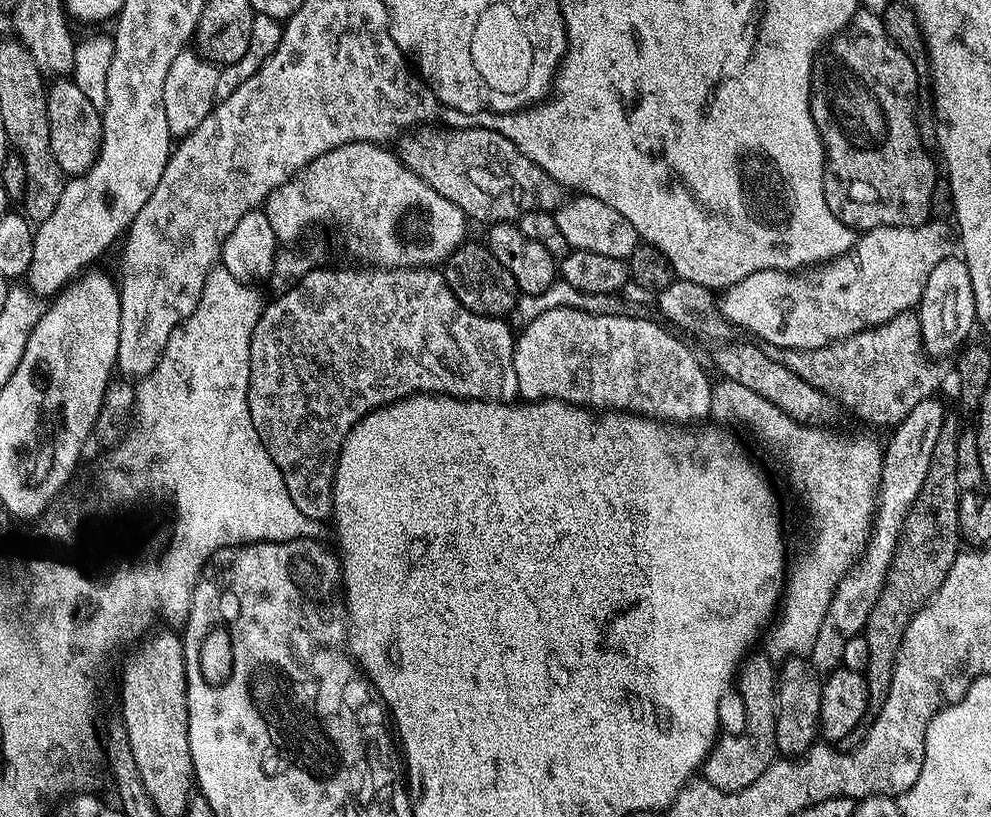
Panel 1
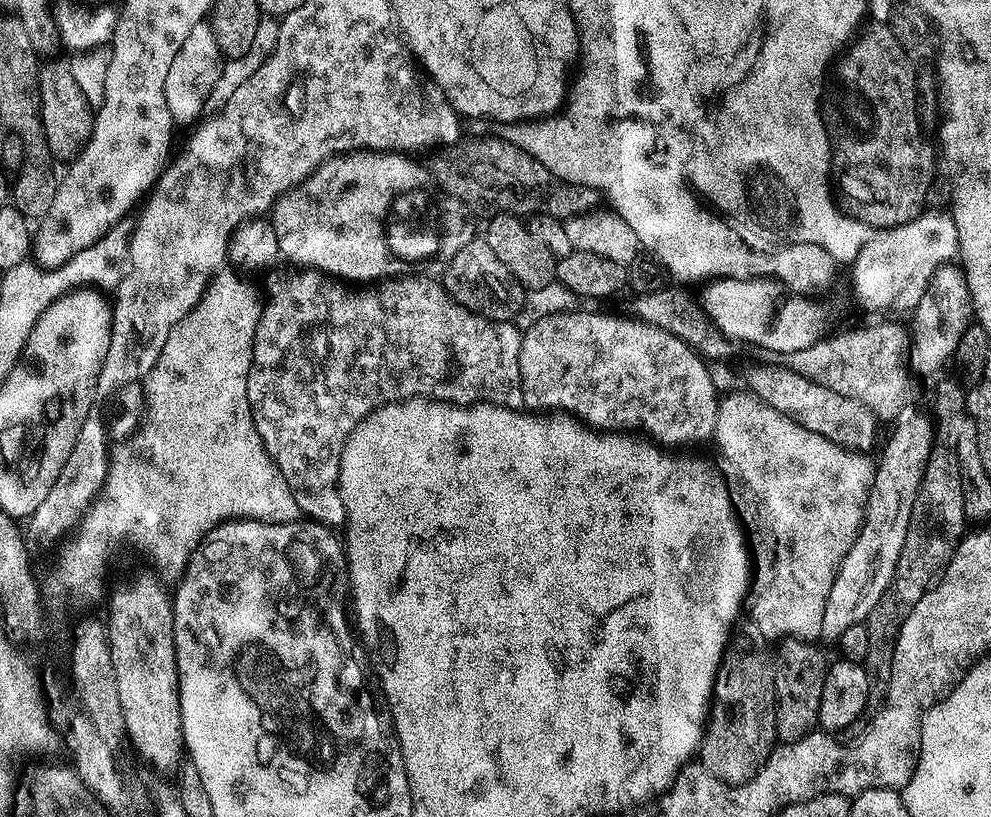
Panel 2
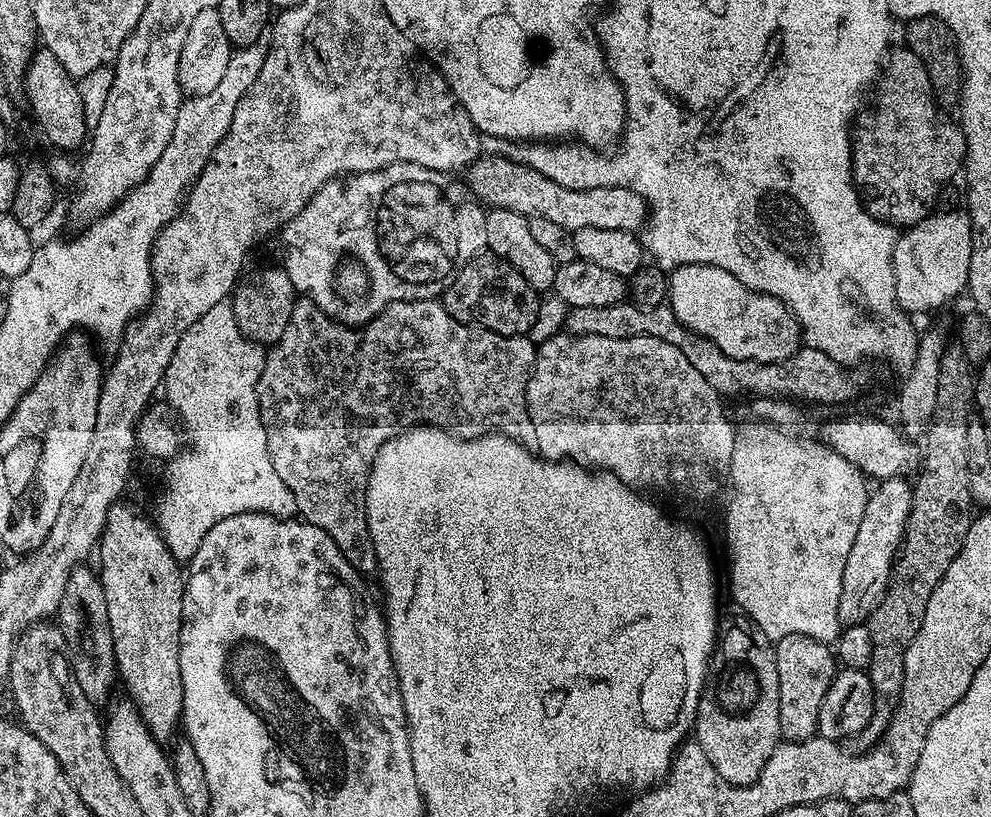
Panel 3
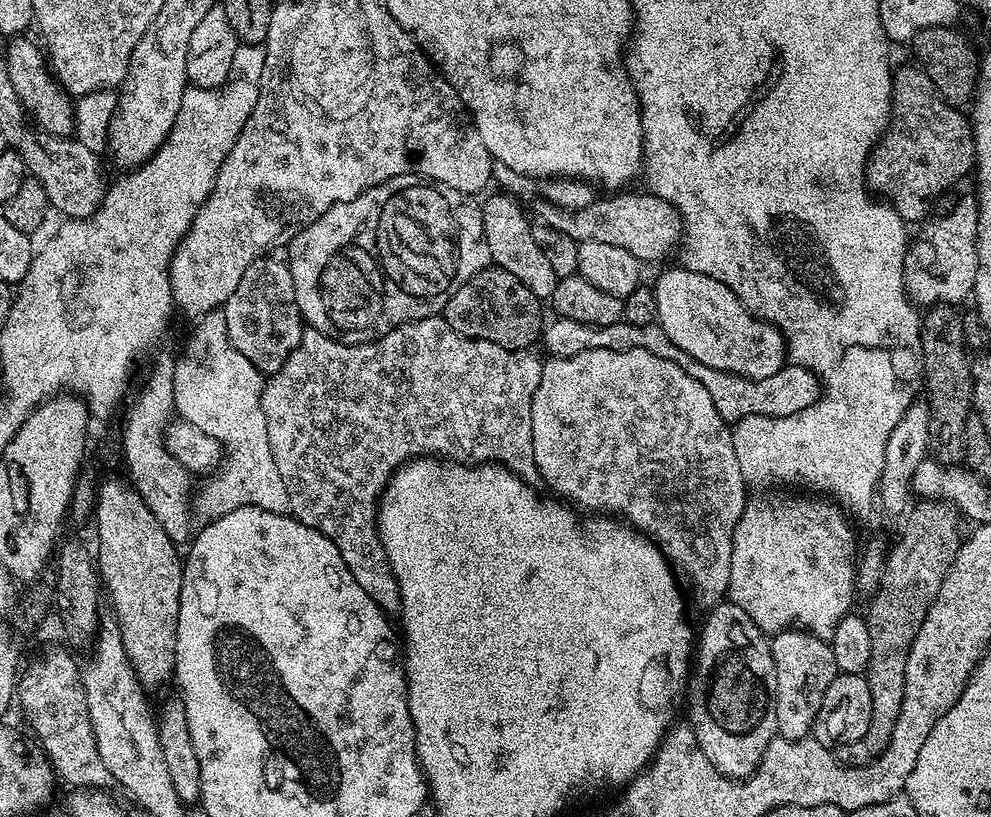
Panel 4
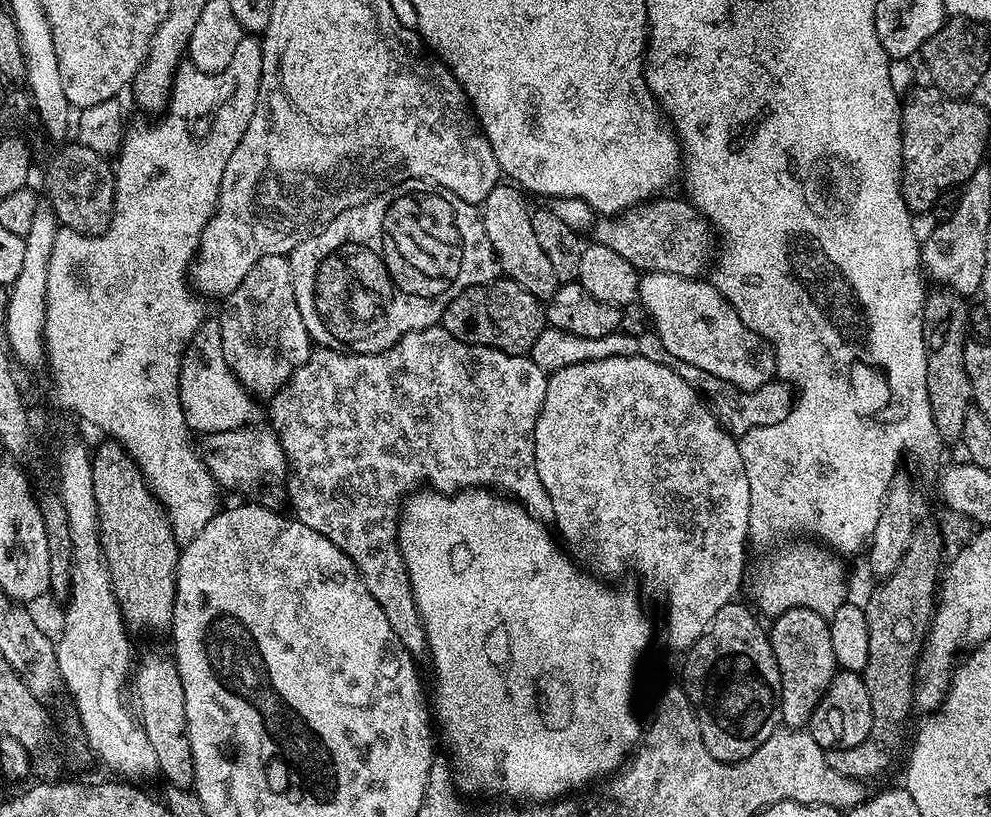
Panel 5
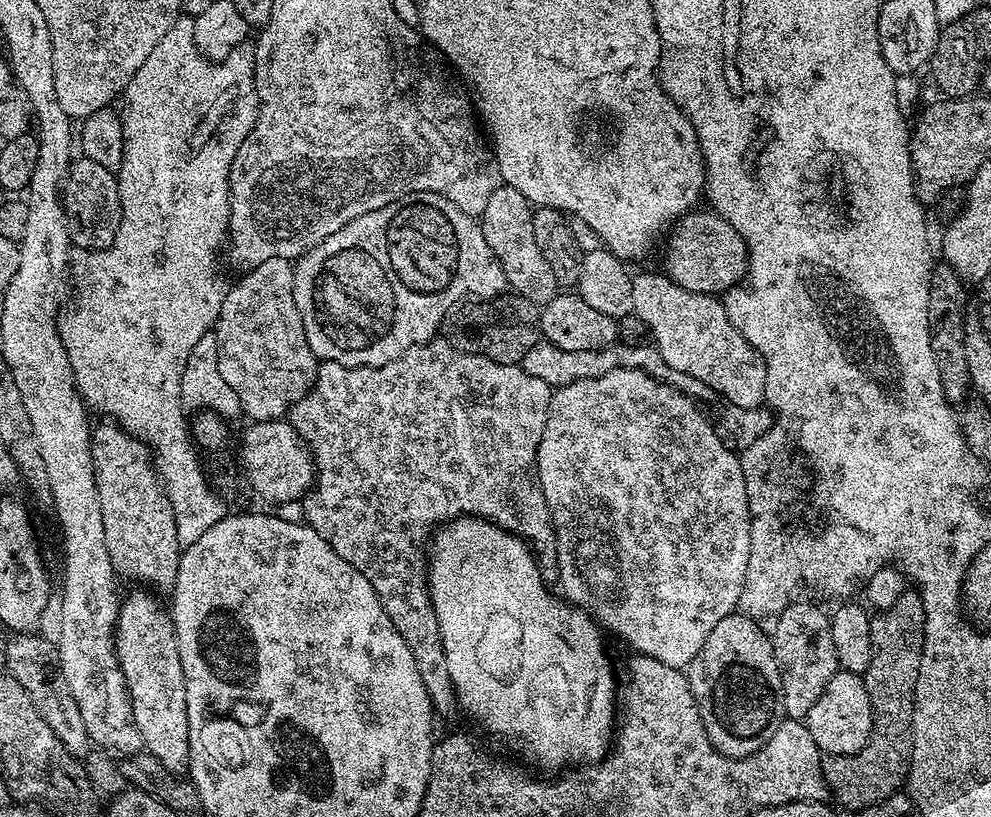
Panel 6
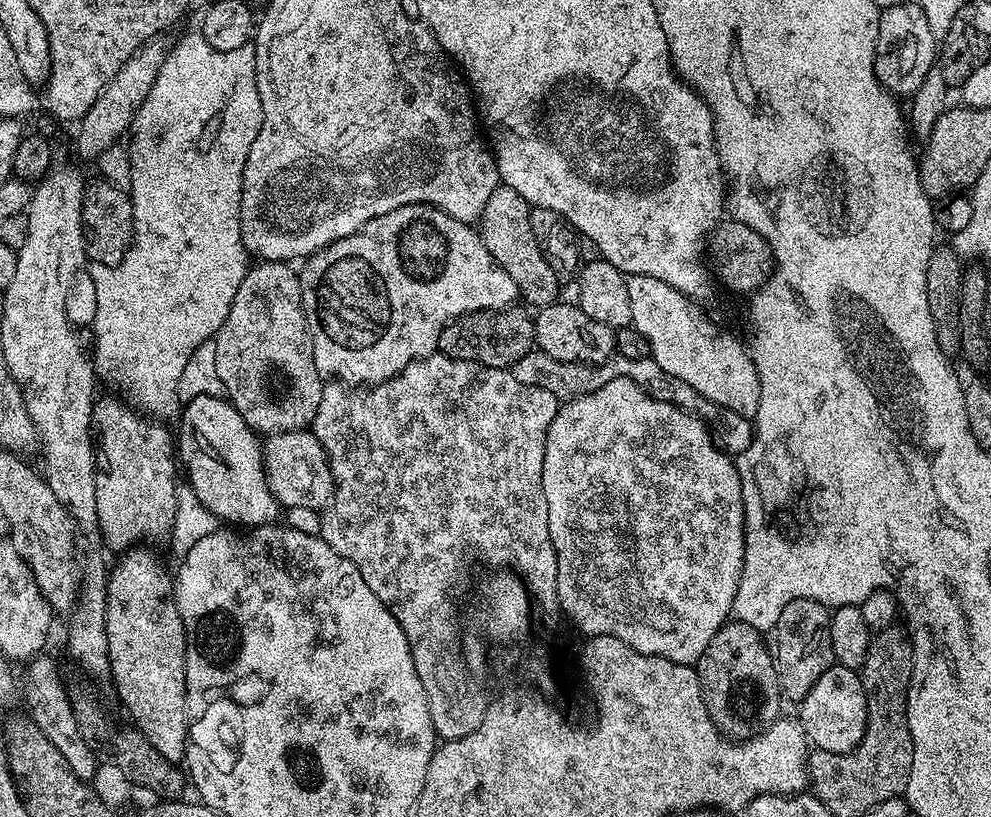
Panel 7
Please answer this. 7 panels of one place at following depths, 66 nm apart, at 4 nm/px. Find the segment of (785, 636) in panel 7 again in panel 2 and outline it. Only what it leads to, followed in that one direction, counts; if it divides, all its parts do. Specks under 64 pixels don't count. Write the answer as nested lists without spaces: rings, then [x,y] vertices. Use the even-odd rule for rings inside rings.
[[[795,638],[779,641],[780,660],[776,664],[776,738],[785,744],[808,736],[820,723],[822,686],[826,686],[826,674],[830,663],[816,649],[815,643]]]

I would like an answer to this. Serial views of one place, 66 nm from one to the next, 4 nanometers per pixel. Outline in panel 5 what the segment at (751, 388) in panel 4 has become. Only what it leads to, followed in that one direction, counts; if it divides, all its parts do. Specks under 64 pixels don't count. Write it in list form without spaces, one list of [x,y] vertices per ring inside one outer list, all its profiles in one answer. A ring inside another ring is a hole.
[[[687,366],[686,375],[693,388],[704,397],[712,411],[716,413],[717,422],[731,436],[737,438],[747,437],[757,430],[782,422],[782,418],[788,416],[788,411],[794,403],[793,389],[784,382],[769,382],[753,392],[742,392],[732,384],[722,382],[722,378],[714,378],[714,374],[706,374],[706,370],[698,370],[698,366]]]

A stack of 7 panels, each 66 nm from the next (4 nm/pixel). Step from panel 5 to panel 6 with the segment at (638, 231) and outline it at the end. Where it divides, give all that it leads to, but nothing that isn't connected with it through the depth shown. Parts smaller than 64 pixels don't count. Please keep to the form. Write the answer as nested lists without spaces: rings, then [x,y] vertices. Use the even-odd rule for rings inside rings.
[[[700,211],[688,212],[671,225],[667,233],[668,241],[667,236],[663,241],[663,271],[675,284],[686,290],[720,294],[744,279],[748,271],[748,247],[742,234],[738,234],[730,222],[714,211]]]

